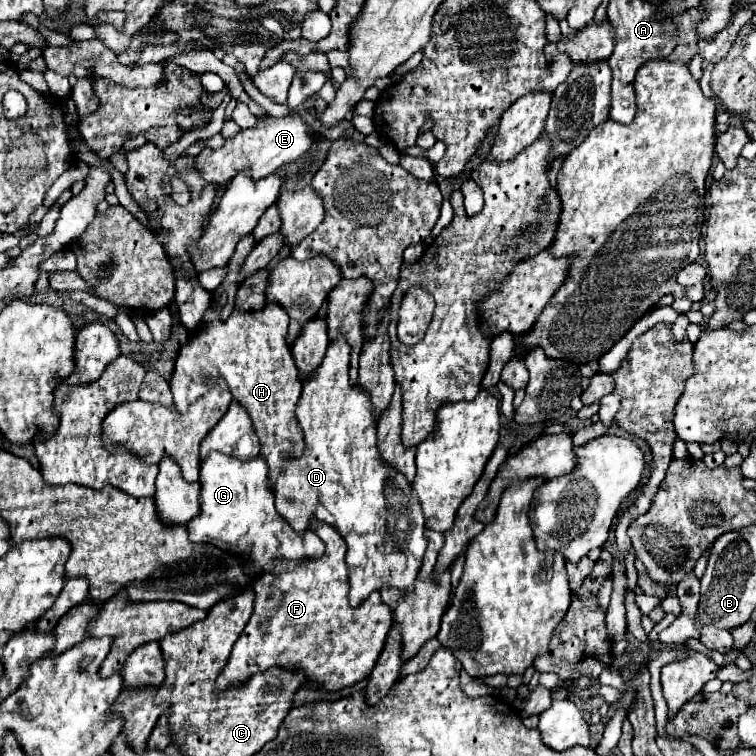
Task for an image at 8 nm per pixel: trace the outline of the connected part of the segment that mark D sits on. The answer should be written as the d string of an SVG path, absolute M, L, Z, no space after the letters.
M339 335L335 341L329 341L327 345L327 351L325 351L325 357L321 361L321 365L303 381L303 395L297 403L297 419L299 419L299 425L303 429L303 437L305 437L305 451L301 457L287 457L285 463L283 463L283 473L277 477L277 483L275 483L275 507L277 507L277 513L283 515L289 525L295 529L295 531L303 531L309 527L309 519L315 517L323 523L329 523L333 527L339 529L339 533L343 535L343 539L347 541L347 567L349 567L349 585L351 585L351 591L349 591L349 601L351 605L359 605L361 601L367 599L367 595L371 591L377 591L381 587L397 587L397 589L411 589L411 585L415 583L417 579L417 573L419 573L419 565L423 561L423 553L425 553L425 547L427 547L427 537L425 537L425 517L423 517L423 511L421 511L421 505L419 501L415 499L413 495L413 487L411 483L407 481L407 477L397 471L395 467L391 467L379 453L377 449L377 421L375 421L375 413L373 413L373 405L371 405L371 397L369 397L369 391L365 387L361 387L359 383L351 385L349 381L349 361L351 361L351 345L347 343L345 335Z

